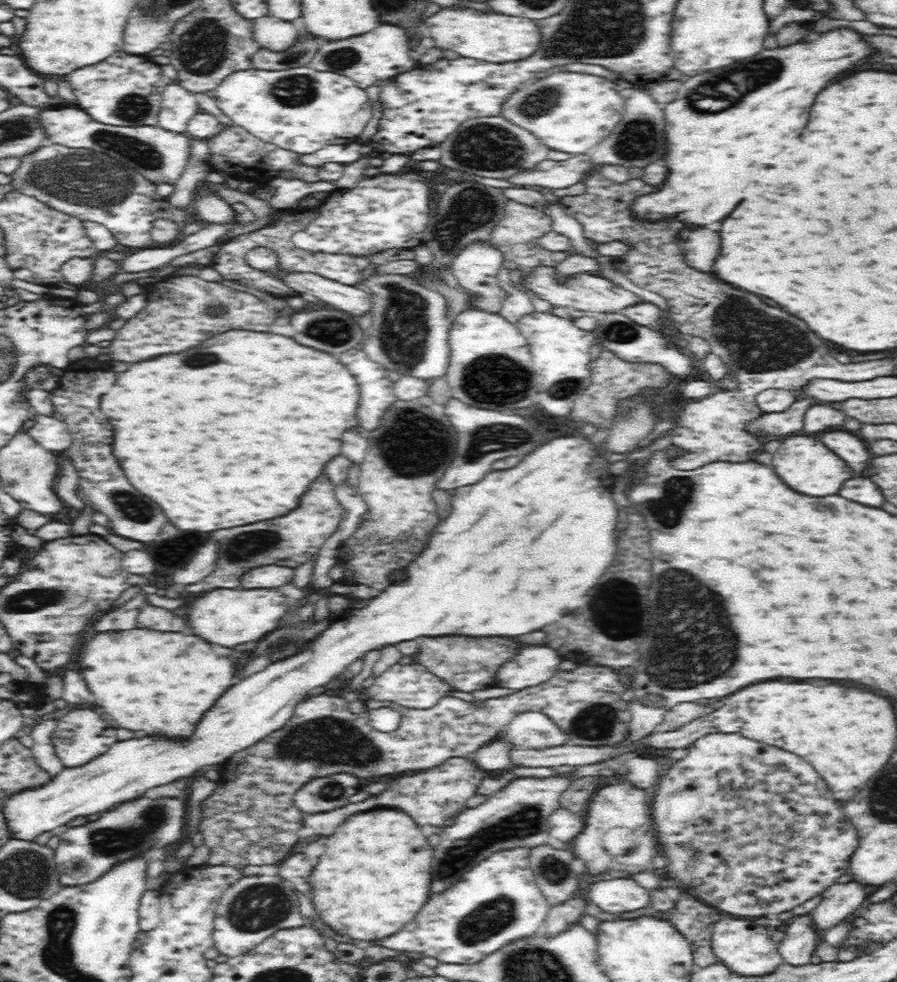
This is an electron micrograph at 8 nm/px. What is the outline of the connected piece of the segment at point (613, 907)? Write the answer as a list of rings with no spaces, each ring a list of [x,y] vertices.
[[[600,878],[585,892],[586,899],[592,900],[592,904],[612,916],[647,908],[650,904],[648,890],[640,888],[635,880],[628,878]]]

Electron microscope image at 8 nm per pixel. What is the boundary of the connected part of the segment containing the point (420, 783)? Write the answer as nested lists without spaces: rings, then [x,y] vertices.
[[[450,758],[444,764],[436,766],[436,768],[428,768],[428,770],[418,770],[410,776],[400,776],[400,778],[392,778],[386,782],[386,790],[370,796],[358,804],[346,804],[344,808],[334,808],[330,812],[318,812],[312,814],[304,820],[306,826],[314,828],[314,834],[320,836],[328,836],[332,834],[348,816],[358,814],[358,812],[368,812],[368,810],[376,810],[376,808],[394,808],[400,812],[406,812],[412,822],[416,826],[445,826],[451,821],[456,814],[465,809],[465,802],[471,796],[476,794],[478,786],[482,784],[482,780],[488,778],[488,771],[474,766],[470,759],[466,758]]]

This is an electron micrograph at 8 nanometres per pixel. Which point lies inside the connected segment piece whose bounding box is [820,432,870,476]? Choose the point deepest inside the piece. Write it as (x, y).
(849, 448)

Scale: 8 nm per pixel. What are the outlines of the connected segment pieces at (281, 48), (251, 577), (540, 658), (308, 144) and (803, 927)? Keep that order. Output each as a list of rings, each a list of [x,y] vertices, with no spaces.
[[[264,15],[253,20],[253,39],[268,52],[286,52],[300,40],[300,32],[292,22]]]
[[[278,565],[254,568],[244,574],[240,580],[240,586],[244,590],[271,590],[280,589],[281,586],[290,584],[294,578],[294,569]]]
[[[547,645],[524,646],[502,667],[496,677],[500,687],[520,691],[546,682],[558,671],[562,656]]]
[[[298,67],[290,70],[244,70],[228,76],[214,89],[214,103],[254,139],[296,155],[312,154],[324,146],[354,140],[373,117],[365,90],[334,72]]]
[[[809,915],[798,917],[786,928],[785,933],[783,940],[777,943],[777,951],[783,962],[790,966],[804,966],[810,963],[817,938]]]

